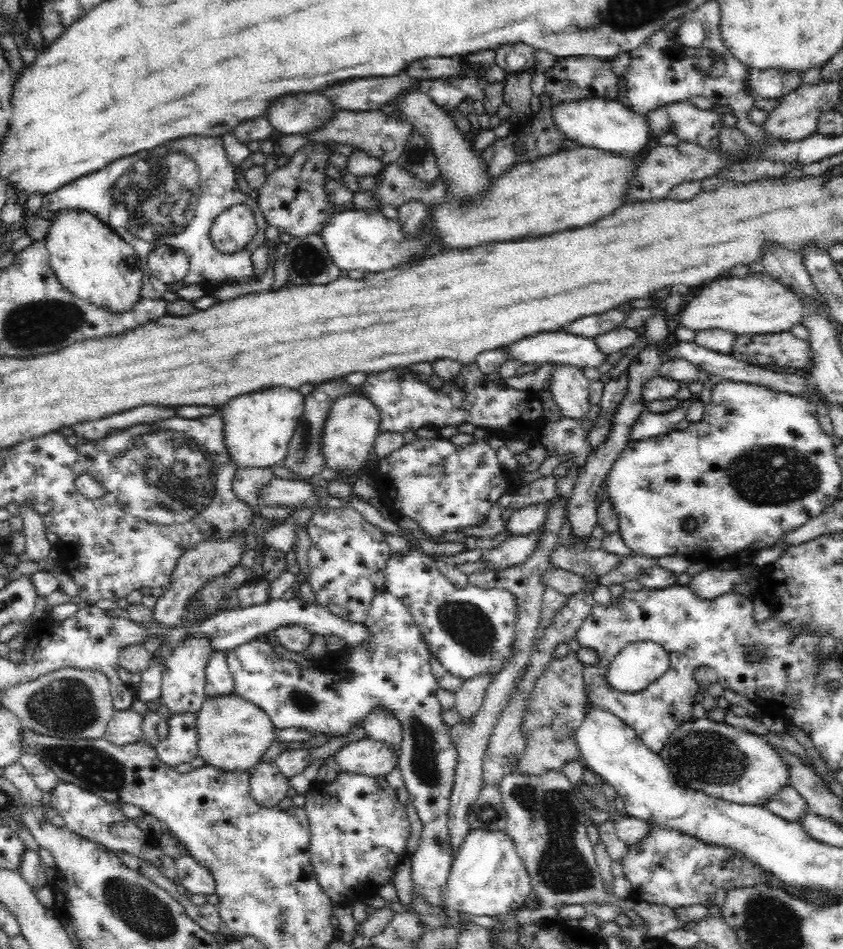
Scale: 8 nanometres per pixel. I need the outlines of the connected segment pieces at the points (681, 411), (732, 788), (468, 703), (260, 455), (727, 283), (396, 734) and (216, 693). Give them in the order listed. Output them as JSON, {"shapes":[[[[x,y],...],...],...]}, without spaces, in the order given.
{"shapes":[[[[692,394],[689,399],[679,401],[672,410],[662,414],[652,414],[645,410],[632,426],[630,439],[642,440],[676,430],[676,424],[686,418],[690,406],[694,404],[694,398],[695,395]]],[[[704,716],[693,718],[670,734],[660,752],[672,774],[687,787],[735,804],[765,806],[784,786],[790,786],[790,767],[765,735]]],[[[478,674],[464,681],[455,692],[455,705],[460,711],[460,722],[465,723],[482,704],[486,687],[492,682],[491,674]]],[[[280,385],[246,393],[229,400],[219,411],[224,421],[224,443],[238,468],[271,467],[283,461],[288,454],[288,444],[299,426],[304,412],[304,396],[298,389]]],[[[749,273],[746,277],[723,276],[716,281],[711,282],[707,287],[704,286],[702,294],[696,296],[688,308],[684,310],[680,320],[682,327],[688,326],[698,332],[700,330],[728,330],[730,333],[736,333],[737,336],[745,334],[770,334],[792,331],[794,326],[803,322],[806,305],[800,295],[792,293],[788,285],[776,279],[770,273]]],[[[374,708],[366,716],[363,726],[367,732],[366,737],[390,743],[400,749],[403,728],[394,713],[390,713],[390,709]]],[[[217,651],[217,654],[208,662],[205,695],[209,698],[235,695],[235,684],[227,666],[227,655],[222,651]]]]}

